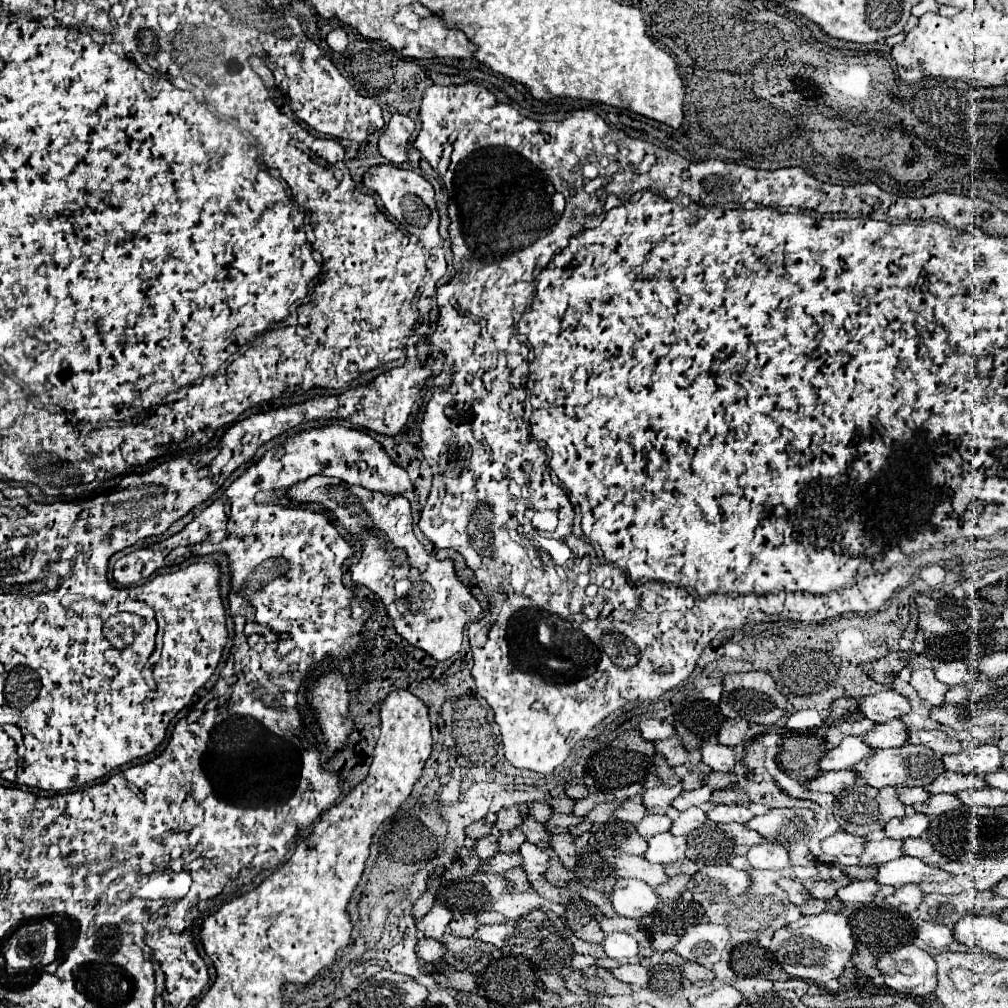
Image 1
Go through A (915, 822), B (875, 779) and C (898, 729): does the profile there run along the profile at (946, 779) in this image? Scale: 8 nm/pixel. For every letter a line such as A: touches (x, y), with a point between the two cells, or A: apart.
A: apart
B: touches (935, 778)
C: apart

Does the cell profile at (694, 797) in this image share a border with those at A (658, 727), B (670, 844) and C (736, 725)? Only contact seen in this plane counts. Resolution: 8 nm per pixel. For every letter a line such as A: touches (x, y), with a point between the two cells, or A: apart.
A: apart
B: apart
C: apart

